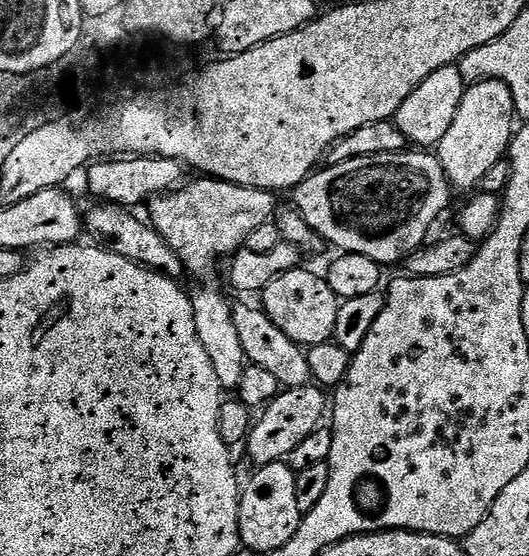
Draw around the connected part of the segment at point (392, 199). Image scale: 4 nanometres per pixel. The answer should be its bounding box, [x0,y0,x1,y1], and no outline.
[294,152,453,268]

